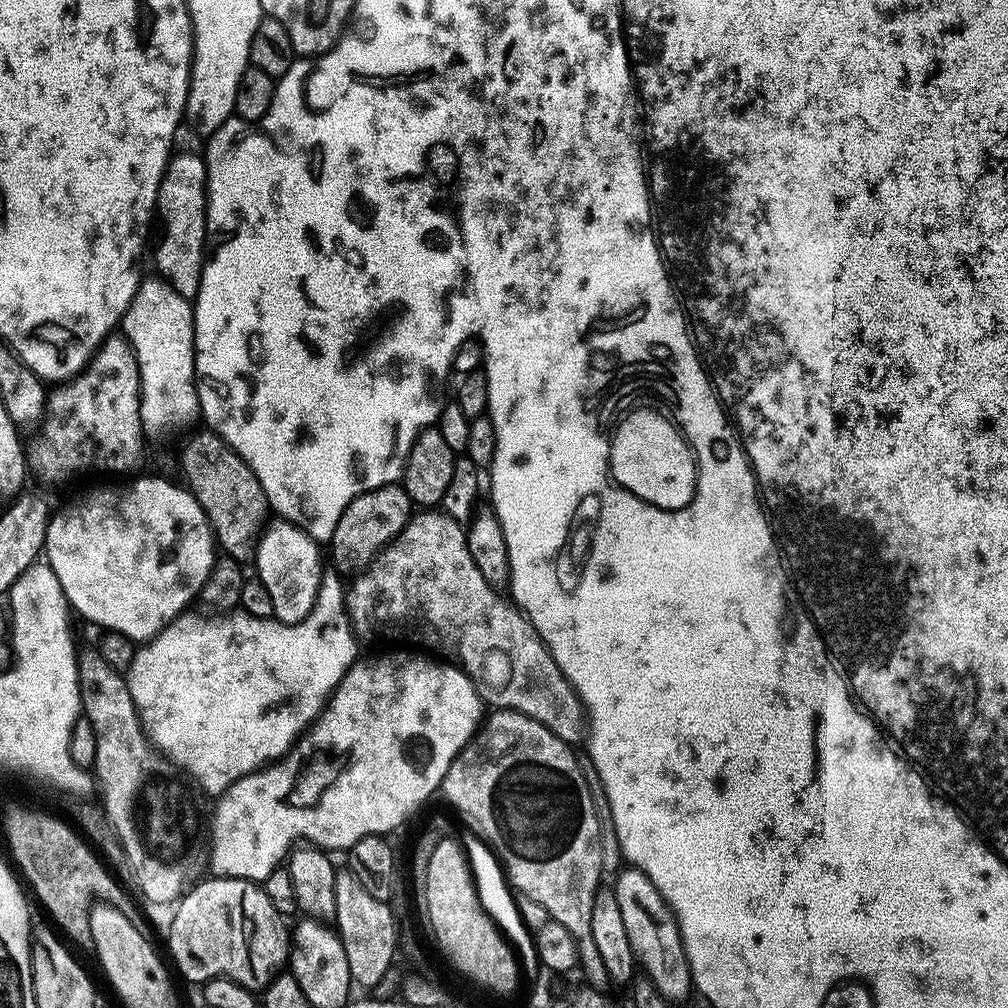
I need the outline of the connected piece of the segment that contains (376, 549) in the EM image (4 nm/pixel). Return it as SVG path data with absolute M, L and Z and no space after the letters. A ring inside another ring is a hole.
M399 483L383 484L369 492L358 494L342 510L342 518L338 518L338 526L334 526L334 534L330 541L335 567L363 569L376 559L376 555L390 544L395 536L408 525L414 515L414 505Z

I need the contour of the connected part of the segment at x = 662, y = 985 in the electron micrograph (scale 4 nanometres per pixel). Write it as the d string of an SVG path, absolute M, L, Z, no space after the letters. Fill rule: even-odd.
M635 866L625 869L614 881L614 887L622 910L622 922L626 926L626 938L630 938L630 950L637 965L641 969L644 967L643 975L667 1000L684 1000L694 985L688 955L684 953L684 940L680 937L680 925L648 875Z

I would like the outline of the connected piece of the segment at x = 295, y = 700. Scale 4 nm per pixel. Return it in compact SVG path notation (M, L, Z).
M328 566L323 569L320 579L320 588L317 590L316 601L307 617L297 624L283 624L275 618L256 617L243 610L225 611L223 614L210 614L212 616L188 616L181 614L168 625L165 638L153 638L139 649L138 656L144 660L144 704L139 709L140 723L152 745L161 756L167 758L177 769L189 772L195 783L205 793L216 792L223 794L235 780L249 776L269 762L275 762L296 743L298 737L311 725L312 721L320 715L332 691L338 686L340 679L348 673L357 659L357 637L352 631L352 623L348 621L348 606L346 603L346 584L340 581L341 573L335 567Z

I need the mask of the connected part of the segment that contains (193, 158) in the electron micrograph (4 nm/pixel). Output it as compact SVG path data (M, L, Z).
M199 151L178 152L165 166L156 195L158 220L164 223L164 237L156 248L156 268L170 287L178 290L178 294L195 298L200 289L200 275L206 259L208 171Z

